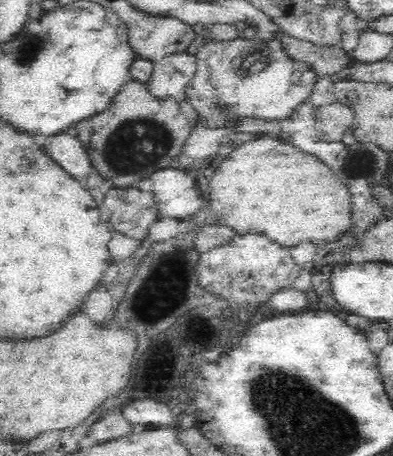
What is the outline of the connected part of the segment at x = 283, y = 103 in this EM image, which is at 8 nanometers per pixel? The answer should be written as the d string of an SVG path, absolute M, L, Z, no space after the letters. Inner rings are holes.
M240 37L227 41L213 40L211 43L206 43L200 47L196 52L196 57L198 57L198 70L196 70L196 74L194 74L191 84L188 84L182 98L196 110L198 114L197 124L203 124L207 128L210 128L210 122L222 126L228 114L256 116L256 118L267 121L282 121L285 118L290 118L294 114L294 110L302 105L302 102L309 100L310 94L314 90L314 84L319 77L316 71L312 69L312 65L290 57L288 51L284 49L284 45L278 39L272 39L266 43L260 42L257 38L249 41ZM247 49L251 52L253 50L262 50L267 58L270 58L264 70L251 74L248 72L247 74L238 74L238 61L241 53Z

